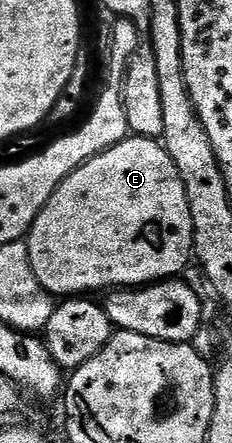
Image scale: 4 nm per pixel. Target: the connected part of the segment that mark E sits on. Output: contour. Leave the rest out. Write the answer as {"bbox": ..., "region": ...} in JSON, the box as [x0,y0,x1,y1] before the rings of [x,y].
{"bbox":[27,135,193,298],"region":[[[130,135],[114,148],[99,153],[91,158],[81,168],[76,168],[58,188],[53,192],[53,197],[43,206],[43,210],[35,218],[33,227],[27,237],[29,245],[29,264],[33,267],[35,278],[47,291],[52,292],[57,298],[77,298],[82,294],[97,294],[100,288],[104,290],[124,290],[127,288],[138,289],[142,286],[156,284],[162,280],[177,278],[181,271],[188,266],[193,256],[193,223],[191,210],[187,202],[187,194],[183,190],[183,178],[179,178],[179,170],[175,170],[175,162],[171,162],[171,154],[167,154],[161,140],[149,140],[146,136]]]}

